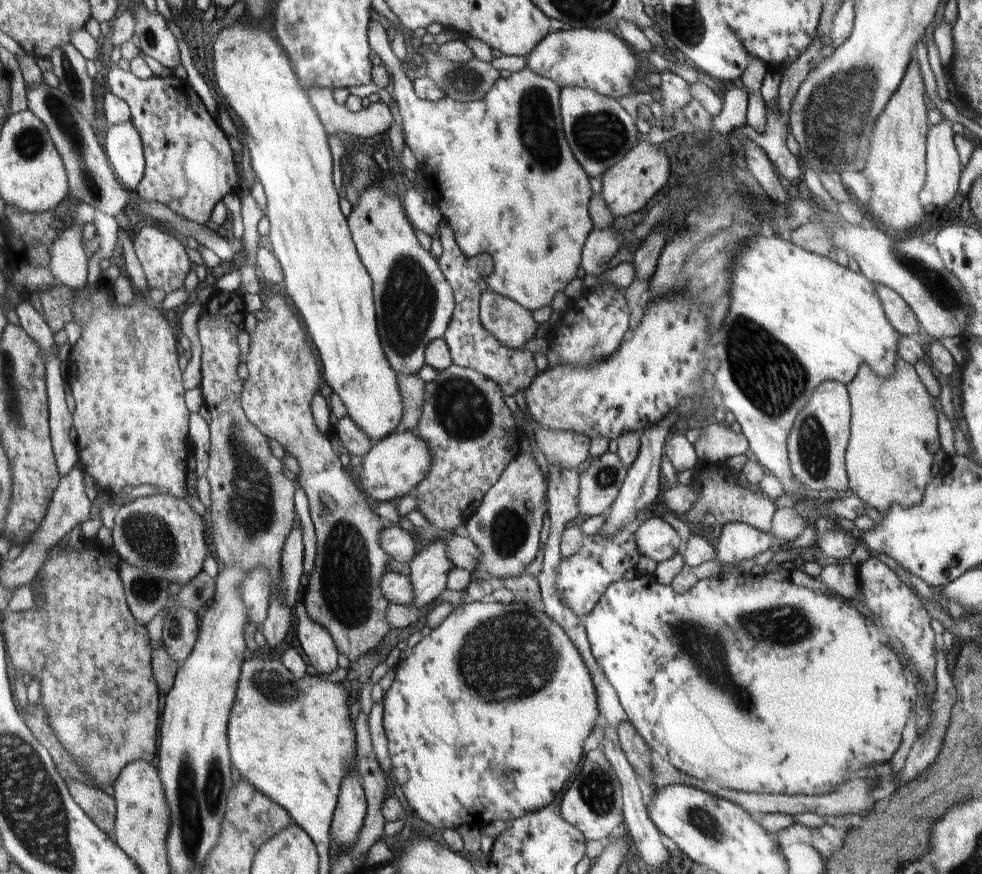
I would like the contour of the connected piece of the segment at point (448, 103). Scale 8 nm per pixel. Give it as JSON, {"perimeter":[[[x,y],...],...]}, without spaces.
{"perimeter":[[[371,20],[367,27],[368,42],[372,54],[376,54],[382,59],[383,64],[392,75],[392,82],[394,82],[392,86],[394,86],[395,92],[392,99],[396,102],[398,120],[401,121],[402,130],[405,132],[405,143],[417,158],[420,172],[425,176],[426,185],[433,193],[434,206],[439,208],[443,219],[449,222],[461,251],[467,257],[472,256],[474,258],[478,254],[488,254],[492,258],[494,271],[485,280],[489,288],[495,293],[512,299],[531,313],[534,310],[550,306],[552,298],[558,292],[564,292],[564,288],[574,278],[582,274],[580,269],[581,252],[589,232],[593,229],[593,222],[589,215],[589,202],[593,195],[589,184],[590,177],[584,172],[576,158],[572,156],[572,151],[565,137],[559,103],[561,88],[556,83],[553,83],[552,80],[538,76],[538,74],[526,68],[520,72],[512,73],[508,78],[498,77],[494,86],[482,100],[461,103],[460,101],[452,100],[450,97],[442,97],[436,102],[419,99],[413,90],[412,79],[406,76],[402,65],[400,65],[401,60],[392,52],[384,27],[375,20]]]}

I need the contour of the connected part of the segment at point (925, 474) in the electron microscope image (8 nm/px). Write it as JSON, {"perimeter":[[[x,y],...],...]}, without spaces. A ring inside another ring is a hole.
{"perimeter":[[[897,356],[893,377],[881,379],[868,365],[862,365],[858,374],[847,384],[847,391],[851,402],[851,435],[845,454],[845,469],[850,490],[881,515],[885,515],[893,504],[899,504],[902,508],[919,505],[926,486],[933,479],[930,470],[941,442],[933,398],[920,380],[915,366]]]}

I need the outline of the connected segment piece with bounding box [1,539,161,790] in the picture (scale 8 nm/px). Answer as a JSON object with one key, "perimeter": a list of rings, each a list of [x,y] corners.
{"perimeter":[[[97,539],[90,541],[92,546],[88,547],[84,544],[83,551],[78,553],[70,551],[69,546],[62,551],[59,551],[58,545],[54,547],[49,552],[43,567],[37,575],[44,578],[44,586],[42,588],[44,592],[44,604],[42,604],[42,609],[39,608],[41,603],[37,602],[37,599],[34,597],[37,607],[35,610],[16,612],[6,611],[5,619],[1,626],[3,626],[2,628],[4,629],[3,638],[6,639],[6,652],[10,654],[10,660],[12,660],[15,670],[23,672],[23,675],[28,672],[28,674],[33,676],[33,679],[38,678],[38,680],[40,680],[40,702],[46,709],[49,722],[52,725],[53,731],[56,733],[60,744],[63,744],[63,747],[85,768],[85,771],[89,774],[89,777],[93,782],[93,786],[104,790],[106,786],[113,784],[121,773],[121,770],[127,764],[137,760],[155,763],[159,747],[159,724],[161,722],[161,717],[158,714],[160,695],[151,667],[151,640],[148,636],[147,628],[144,625],[138,624],[136,619],[132,616],[127,605],[127,598],[125,596],[122,581],[117,575],[118,571],[116,568],[112,568],[104,556],[104,551],[107,548],[104,548]]]}

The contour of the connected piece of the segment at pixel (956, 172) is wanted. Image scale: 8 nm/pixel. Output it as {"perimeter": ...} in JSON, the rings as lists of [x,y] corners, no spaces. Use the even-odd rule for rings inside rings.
{"perimeter":[[[944,121],[929,125],[925,183],[918,192],[922,207],[932,203],[936,208],[944,208],[958,192],[962,168],[951,125]]]}

